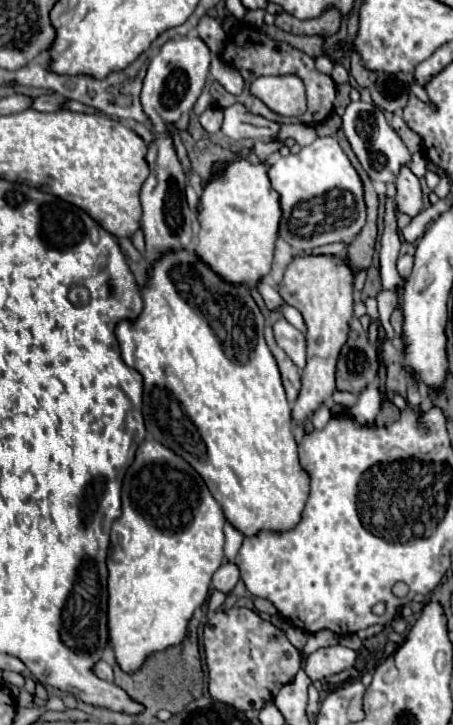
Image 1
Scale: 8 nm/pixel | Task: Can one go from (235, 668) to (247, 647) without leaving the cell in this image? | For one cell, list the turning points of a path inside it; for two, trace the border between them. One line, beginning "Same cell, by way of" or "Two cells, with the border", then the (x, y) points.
Same cell, by way of (244, 660)

